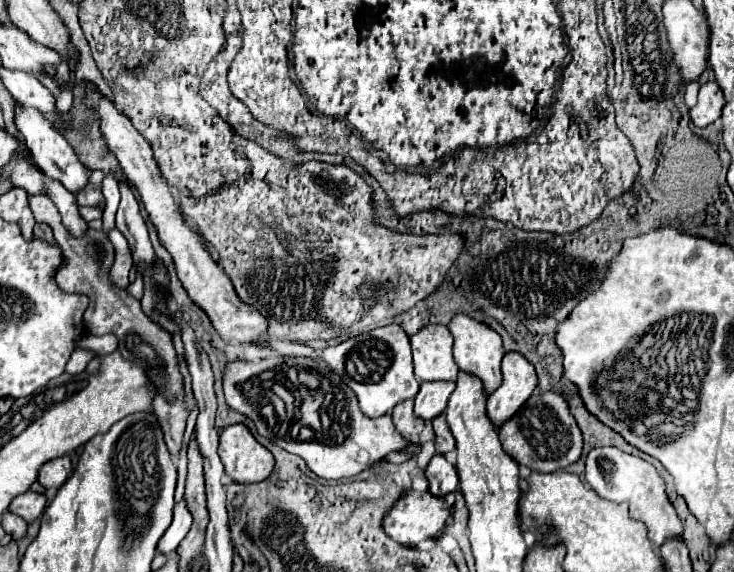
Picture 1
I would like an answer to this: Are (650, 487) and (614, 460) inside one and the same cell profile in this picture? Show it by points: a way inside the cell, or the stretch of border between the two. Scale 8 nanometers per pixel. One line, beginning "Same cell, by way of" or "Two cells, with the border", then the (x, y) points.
Same cell, by way of (631, 474)

